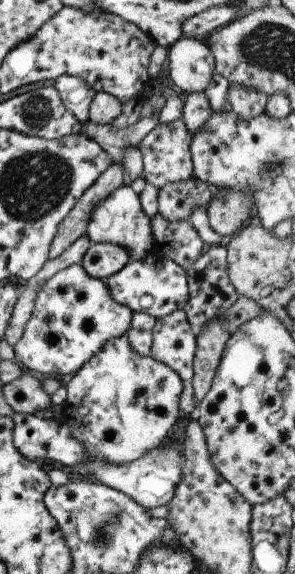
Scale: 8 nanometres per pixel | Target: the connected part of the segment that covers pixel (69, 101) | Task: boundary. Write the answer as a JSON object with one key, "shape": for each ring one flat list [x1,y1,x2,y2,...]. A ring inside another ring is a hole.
{"shape":[[61,77,55,80,63,105,82,123,90,121,90,107,96,91,77,77]]}

